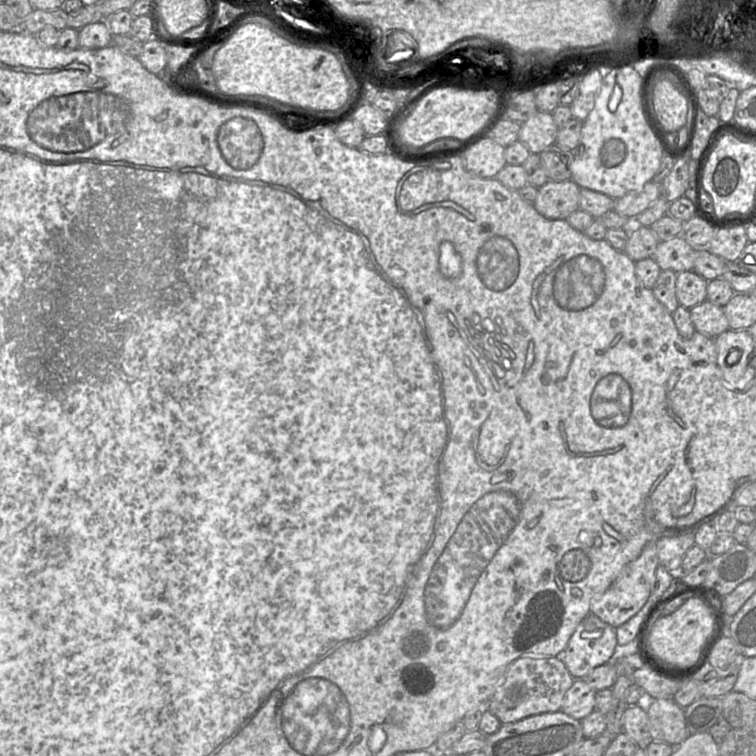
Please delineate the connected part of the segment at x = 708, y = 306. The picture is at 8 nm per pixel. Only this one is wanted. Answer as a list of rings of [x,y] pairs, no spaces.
[[[705,300],[689,310],[696,331],[706,337],[716,338],[729,329],[723,307]]]

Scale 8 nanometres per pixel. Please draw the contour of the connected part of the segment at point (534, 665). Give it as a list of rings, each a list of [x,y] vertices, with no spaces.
[[[561,657],[519,658],[509,666],[503,682],[489,701],[488,710],[502,725],[533,715],[562,711],[564,696],[574,680]]]

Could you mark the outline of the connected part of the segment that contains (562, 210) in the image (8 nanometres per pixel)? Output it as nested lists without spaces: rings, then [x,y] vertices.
[[[571,179],[548,180],[538,188],[534,208],[548,219],[567,219],[579,209],[580,187]]]

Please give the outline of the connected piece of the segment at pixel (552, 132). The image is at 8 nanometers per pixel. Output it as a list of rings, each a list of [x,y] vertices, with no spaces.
[[[537,111],[521,125],[519,141],[531,153],[540,154],[556,143],[559,127],[556,125],[552,113]]]

